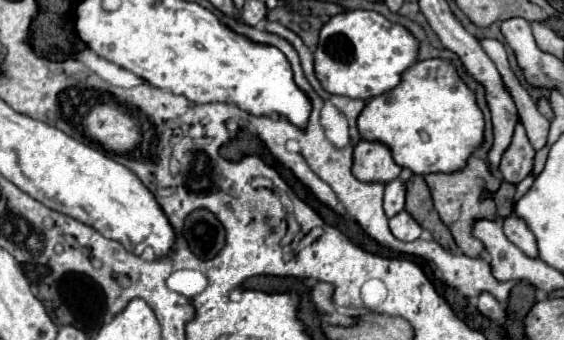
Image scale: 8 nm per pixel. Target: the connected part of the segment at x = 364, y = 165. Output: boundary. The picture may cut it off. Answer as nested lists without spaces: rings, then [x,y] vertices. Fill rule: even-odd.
[[[360,141],[354,147],[354,175],[360,181],[388,183],[398,179],[402,167],[396,165],[390,149],[380,141]]]

